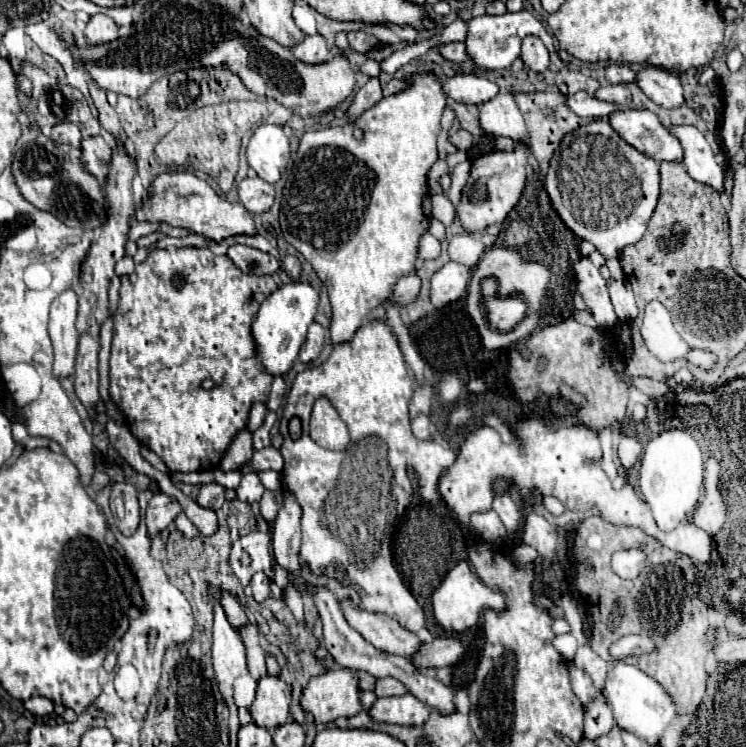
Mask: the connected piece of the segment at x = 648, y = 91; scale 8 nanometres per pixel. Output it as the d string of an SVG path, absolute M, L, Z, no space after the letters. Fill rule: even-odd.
M643 67L637 71L637 85L641 91L665 109L683 105L683 89L679 77L661 67Z

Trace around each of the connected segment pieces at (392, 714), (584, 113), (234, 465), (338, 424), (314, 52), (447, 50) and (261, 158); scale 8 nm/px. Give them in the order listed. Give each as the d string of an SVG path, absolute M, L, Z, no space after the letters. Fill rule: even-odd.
M411 693L401 697L381 697L369 709L369 717L375 723L391 723L391 725L415 725L421 727L429 717L427 705L413 697Z
M585 91L567 95L565 105L569 105L569 109L573 109L573 113L577 113L579 117L591 117L591 119L607 119L609 115L621 111L619 105L613 105L607 101L597 101L597 97L591 97Z
M243 429L233 443L229 445L223 461L221 461L221 469L223 471L235 471L241 465L245 465L253 455L253 443L251 443L251 431Z
M317 399L313 413L311 413L311 439L327 449L337 449L343 451L349 445L349 433L343 421L339 421L337 411L333 409L331 401ZM339 435L339 437L337 437Z
M313 35L313 37L305 37L299 45L295 45L293 49L293 57L297 57L299 61L305 61L307 65L321 65L325 61L331 61L333 55L325 45L325 39L321 35Z
M449 43L449 45L443 45L439 47L439 53L449 59L449 61L455 61L455 63L463 63L463 61L469 61L469 53L465 49L465 43Z
M259 125L247 145L247 161L267 183L277 183L289 163L289 139L279 125Z

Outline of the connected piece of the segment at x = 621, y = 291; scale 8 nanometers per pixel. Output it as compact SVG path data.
M625 277L613 279L609 293L611 293L611 303L615 307L615 313L621 321L631 321L633 317L637 317L635 295L633 289L629 289L629 281L625 281Z

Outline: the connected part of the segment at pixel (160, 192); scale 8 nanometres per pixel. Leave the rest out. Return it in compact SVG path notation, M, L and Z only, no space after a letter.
M189 171L177 173L161 173L151 181L149 193L143 203L135 209L137 221L151 221L151 223L169 223L171 227L183 227L197 235L203 235L211 241L221 241L233 235L257 235L257 227L253 215L241 203L223 201L207 181L199 179Z

